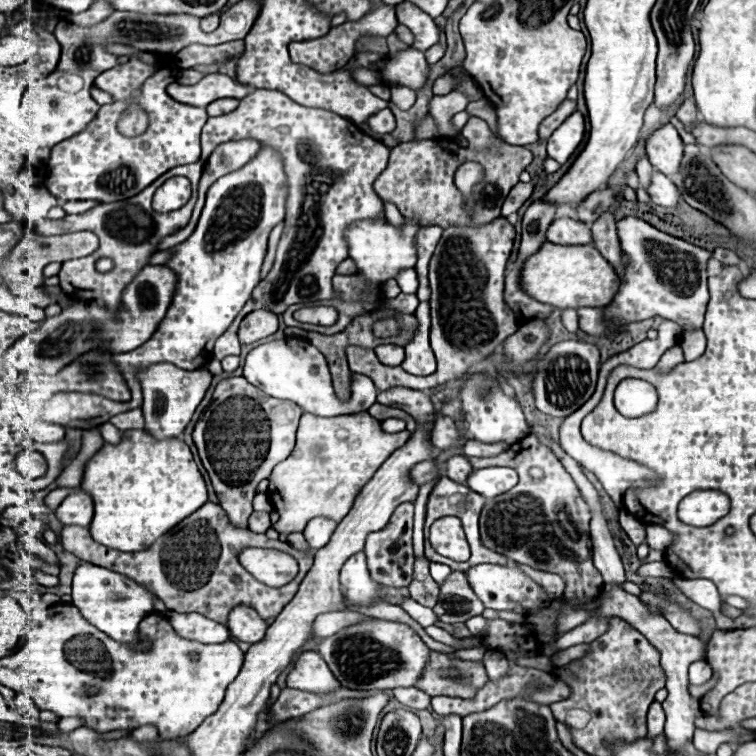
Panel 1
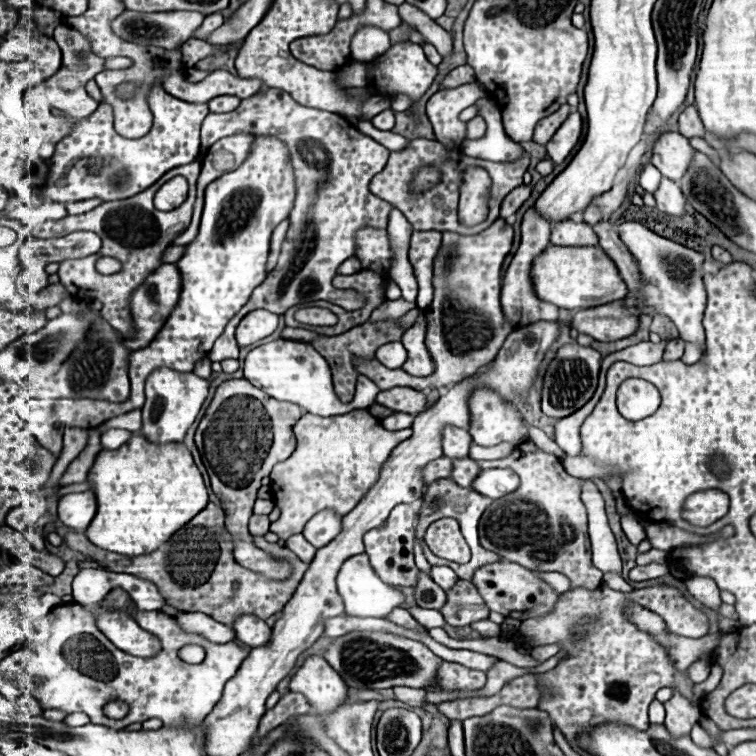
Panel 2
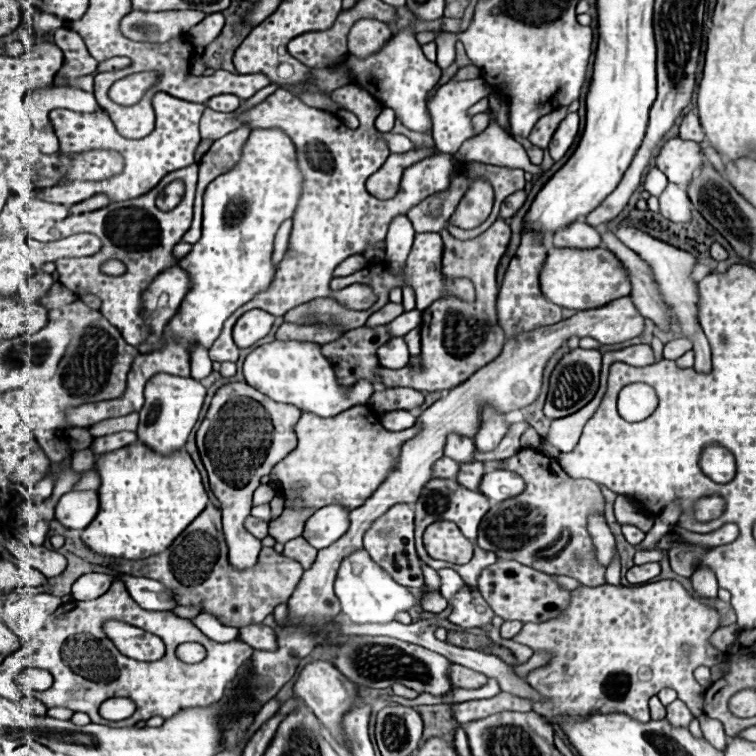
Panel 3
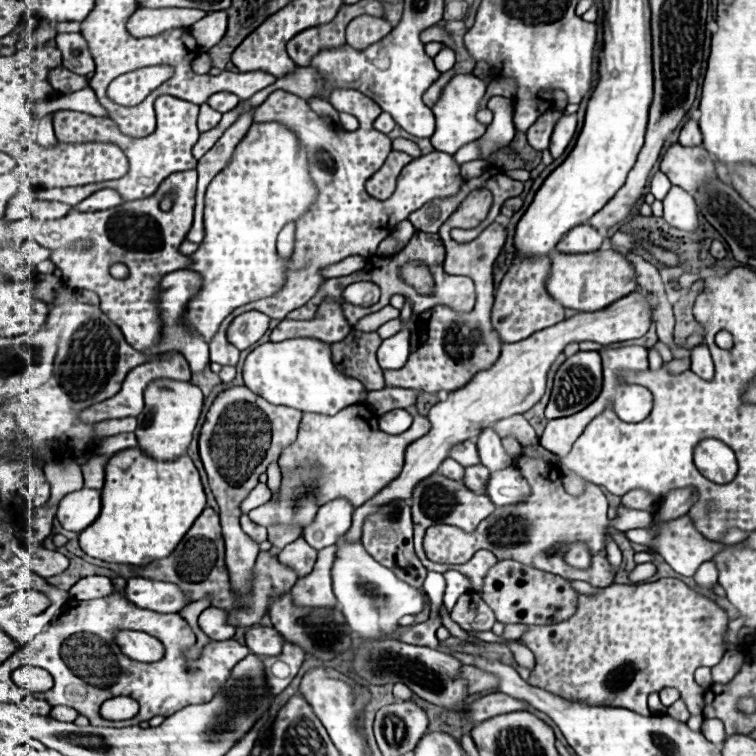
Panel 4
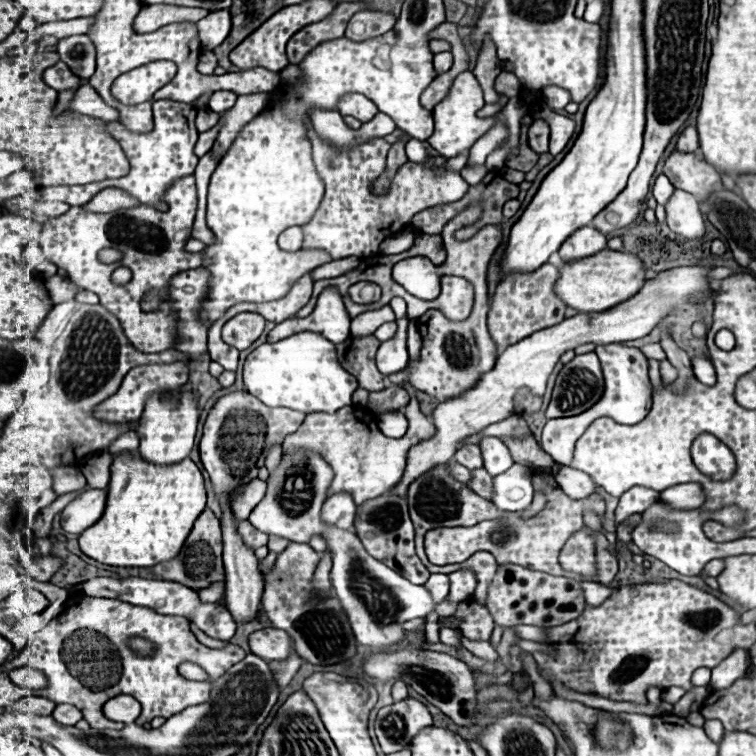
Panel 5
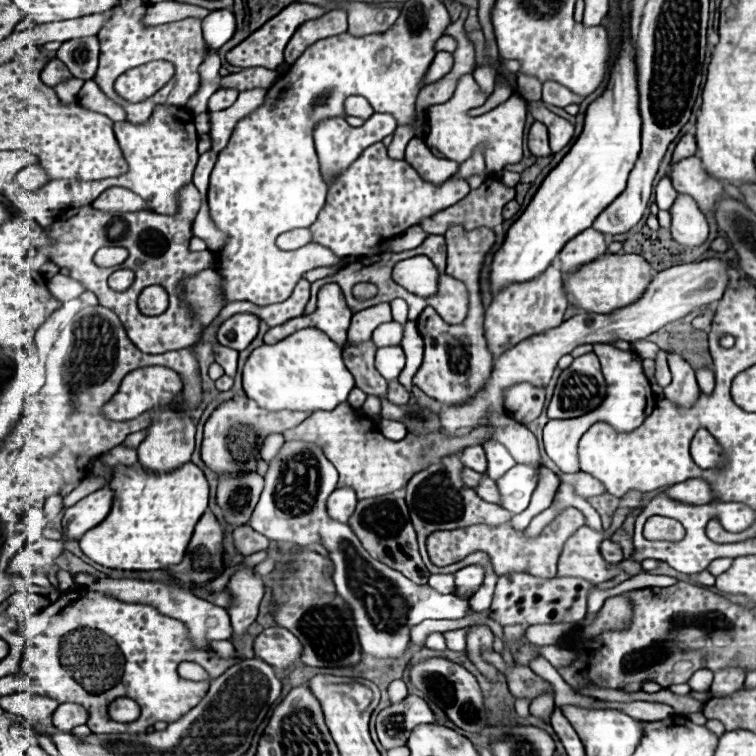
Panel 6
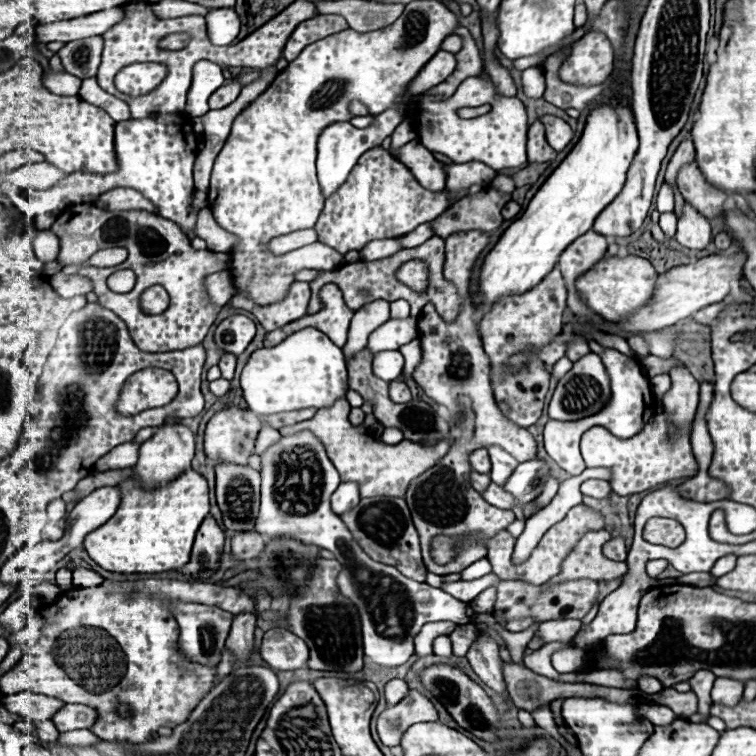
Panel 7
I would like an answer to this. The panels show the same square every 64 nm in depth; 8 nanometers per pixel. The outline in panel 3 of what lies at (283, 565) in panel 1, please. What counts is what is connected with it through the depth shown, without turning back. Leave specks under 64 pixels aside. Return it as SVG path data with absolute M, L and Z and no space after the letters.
M236 382L226 384L216 392L206 418L198 428L196 442L210 478L210 488L220 500L228 560L236 570L248 570L258 562L260 540L248 534L242 524L244 518L250 516L252 494L260 486L260 478L270 474L272 466L296 448L294 426L300 414L302 412L296 406L272 402L248 384Z

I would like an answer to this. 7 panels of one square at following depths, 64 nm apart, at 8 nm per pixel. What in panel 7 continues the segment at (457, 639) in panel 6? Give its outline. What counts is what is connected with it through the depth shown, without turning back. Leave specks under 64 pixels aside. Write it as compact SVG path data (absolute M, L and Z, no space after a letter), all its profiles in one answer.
M464 624L464 626L458 626L452 634L450 634L450 640L452 640L452 650L454 650L454 656L466 656L472 642L476 640L476 630L472 624Z

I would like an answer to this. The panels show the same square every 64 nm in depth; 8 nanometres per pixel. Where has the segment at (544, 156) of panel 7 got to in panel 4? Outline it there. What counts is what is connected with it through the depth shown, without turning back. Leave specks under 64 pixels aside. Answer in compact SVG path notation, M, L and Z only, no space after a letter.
M548 110L546 114L542 114L542 116L534 122L534 126L530 126L530 130L528 130L528 144L530 144L534 150L548 150L554 124L556 124L556 120L558 120L560 116L562 116L560 110Z

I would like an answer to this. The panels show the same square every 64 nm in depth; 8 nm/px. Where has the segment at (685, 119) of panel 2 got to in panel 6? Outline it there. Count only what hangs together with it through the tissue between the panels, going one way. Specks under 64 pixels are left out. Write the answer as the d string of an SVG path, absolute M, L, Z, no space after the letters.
M686 134L682 136L682 140L678 142L676 150L674 150L674 156L672 156L672 162L680 162L682 158L690 158L696 154L696 140L694 140L694 134Z

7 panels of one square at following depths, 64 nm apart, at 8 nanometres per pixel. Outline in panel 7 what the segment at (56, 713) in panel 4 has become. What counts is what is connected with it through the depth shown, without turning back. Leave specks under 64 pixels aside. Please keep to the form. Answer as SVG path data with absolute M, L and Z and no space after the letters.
M66 704L64 708L54 714L54 724L58 732L70 732L70 730L82 730L94 726L98 720L98 712L90 710L90 706L82 704Z

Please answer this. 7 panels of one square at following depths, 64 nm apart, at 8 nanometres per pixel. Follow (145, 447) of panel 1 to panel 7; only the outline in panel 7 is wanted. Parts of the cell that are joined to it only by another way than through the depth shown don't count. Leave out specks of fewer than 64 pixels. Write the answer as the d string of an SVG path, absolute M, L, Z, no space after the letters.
M190 468L154 492L140 490L132 478L120 482L118 488L122 490L122 502L114 518L84 540L88 556L104 570L120 574L156 574L186 566L196 530L210 512L206 478Z

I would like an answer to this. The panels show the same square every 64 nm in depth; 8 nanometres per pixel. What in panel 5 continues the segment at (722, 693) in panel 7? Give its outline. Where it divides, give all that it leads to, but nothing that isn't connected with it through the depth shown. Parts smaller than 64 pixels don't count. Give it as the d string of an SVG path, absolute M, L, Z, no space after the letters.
M736 650L726 658L720 666L712 670L712 690L726 690L730 688L738 678L742 678L748 670L748 652L746 650Z

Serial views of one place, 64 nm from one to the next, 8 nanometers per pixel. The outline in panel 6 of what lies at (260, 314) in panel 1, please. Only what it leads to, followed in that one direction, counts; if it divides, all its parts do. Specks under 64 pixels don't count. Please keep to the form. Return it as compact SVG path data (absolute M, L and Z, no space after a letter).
M234 314L230 316L216 332L216 338L222 346L242 352L258 334L260 320L254 314Z

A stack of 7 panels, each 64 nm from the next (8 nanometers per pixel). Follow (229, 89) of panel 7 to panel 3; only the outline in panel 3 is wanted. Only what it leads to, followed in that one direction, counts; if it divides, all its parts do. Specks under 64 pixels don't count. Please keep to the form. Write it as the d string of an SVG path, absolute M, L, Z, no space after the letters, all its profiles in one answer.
M222 94L218 98L210 98L208 108L218 112L234 112L240 106L240 98L234 98L232 94Z

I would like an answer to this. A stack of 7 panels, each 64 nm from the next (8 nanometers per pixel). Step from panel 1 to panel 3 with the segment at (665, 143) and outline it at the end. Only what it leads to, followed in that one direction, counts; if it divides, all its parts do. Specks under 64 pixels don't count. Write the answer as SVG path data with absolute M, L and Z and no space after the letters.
M672 138L660 148L660 154L656 156L656 168L662 170L672 184L686 188L690 184L690 178L694 178L694 172L706 164L704 160L706 156L702 154L700 146Z

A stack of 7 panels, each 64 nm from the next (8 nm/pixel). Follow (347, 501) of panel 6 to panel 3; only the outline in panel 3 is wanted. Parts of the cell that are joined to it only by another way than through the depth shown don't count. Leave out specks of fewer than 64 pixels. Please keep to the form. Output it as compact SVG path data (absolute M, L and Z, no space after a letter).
M328 504L316 510L304 526L304 538L308 540L310 546L316 550L326 548L334 544L342 534L346 534L350 520L348 520L348 510L340 504Z

